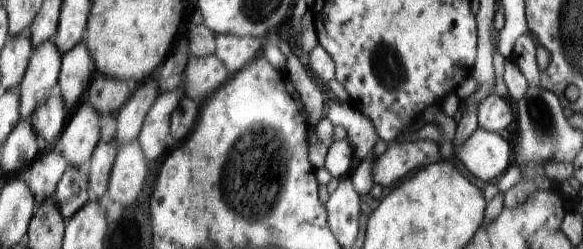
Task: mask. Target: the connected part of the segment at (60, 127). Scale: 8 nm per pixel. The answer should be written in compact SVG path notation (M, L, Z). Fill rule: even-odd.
M61 85L55 86L53 96L49 102L41 104L32 116L32 123L35 125L37 134L49 142L51 147L58 146L59 140L65 132L70 114L61 92Z

